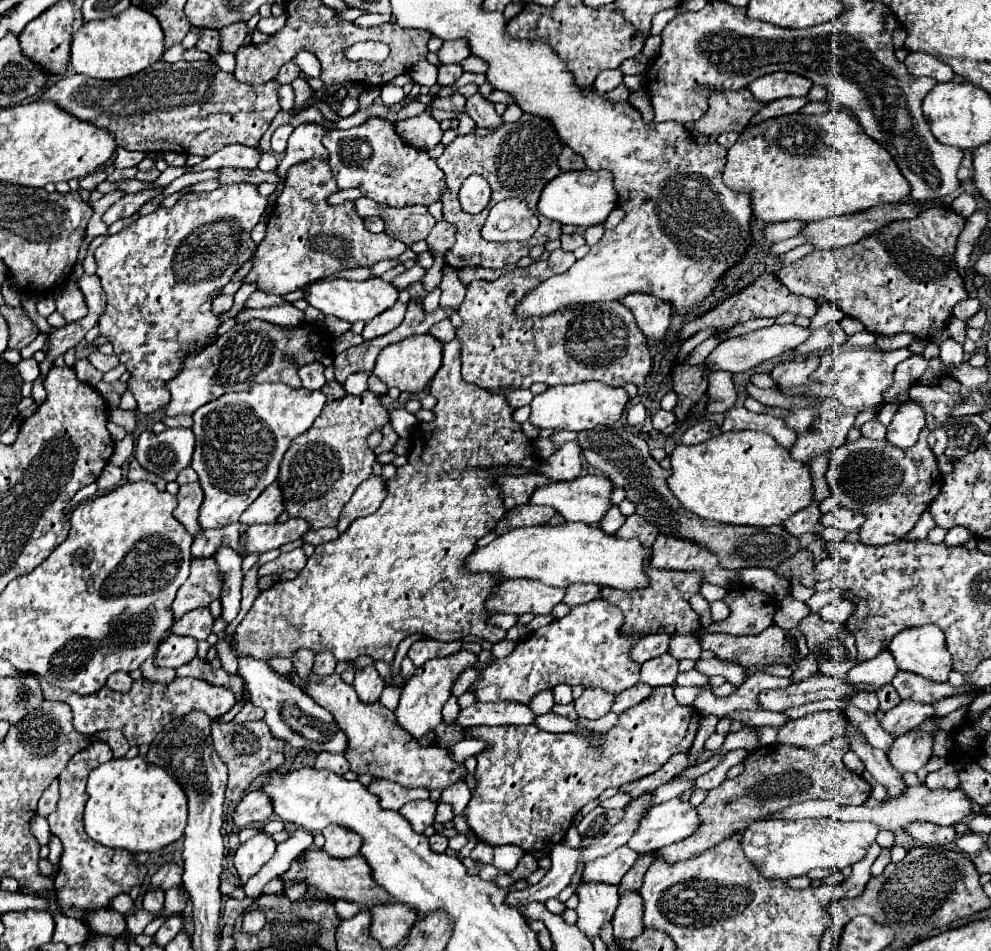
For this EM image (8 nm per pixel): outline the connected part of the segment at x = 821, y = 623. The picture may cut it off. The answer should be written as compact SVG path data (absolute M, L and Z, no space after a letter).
M808 614L808 616L798 624L798 630L806 636L810 652L816 654L816 646L836 640L836 642L848 646L850 660L856 664L856 640L854 640L854 636L852 636L850 632L840 632L840 630L846 630L844 626L826 622L826 620L822 620L818 614Z

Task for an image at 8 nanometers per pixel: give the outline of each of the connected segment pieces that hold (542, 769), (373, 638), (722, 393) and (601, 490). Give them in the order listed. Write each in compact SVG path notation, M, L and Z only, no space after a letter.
M656 686L652 688L652 694L646 700L622 712L614 728L600 734L598 746L592 746L590 738L582 734L552 734L540 730L538 726L468 728L468 736L482 738L490 744L484 752L476 756L478 766L474 778L478 780L478 788L474 790L472 800L466 808L468 826L478 836L478 840L490 846L514 844L524 852L550 850L564 840L566 830L570 828L580 808L590 800L596 800L606 788L618 788L622 784L648 776L660 770L672 754L688 752L696 738L700 720L702 716L696 712L694 706L682 706L676 702L672 686Z
M452 340L452 342L444 344L444 360L442 360L440 370L436 372L436 378L430 382L430 392L432 392L434 398L438 398L438 404L432 408L432 412L436 414L436 420L434 422L420 423L420 427L415 431L418 434L412 438L414 446L410 450L408 464L398 468L396 476L388 480L388 484L386 484L388 496L384 498L382 506L374 514L354 520L350 524L350 528L344 534L340 534L338 540L322 544L322 546L316 546L314 556L308 558L306 566L298 572L298 576L294 580L288 580L288 582L278 580L274 586L270 586L268 590L260 592L260 596L254 600L252 608L248 610L248 614L244 616L244 620L240 622L240 626L236 630L236 642L230 644L230 648L236 654L240 654L240 656L246 654L246 656L252 656L256 660L272 660L272 658L292 658L298 650L308 648L312 652L332 652L336 660L354 660L354 658L358 658L362 654L368 654L368 656L372 656L376 660L384 660L384 662L390 664L394 660L398 644L408 634L414 634L414 632L424 632L428 638L434 638L434 640L460 640L460 638L466 638L468 634L486 638L486 640L492 640L492 642L498 642L498 640L504 638L504 632L496 632L498 628L486 624L488 614L486 614L486 610L482 606L482 602L486 600L486 594L490 594L490 590L492 590L492 582L498 582L498 578L494 578L492 574L486 574L486 572L470 574L468 570L464 570L464 558L474 550L474 544L476 544L478 538L482 538L482 536L486 536L488 532L494 530L496 522L504 514L502 498L498 498L498 490L494 490L494 486L492 486L496 474L482 474L482 468L512 464L512 466L524 466L528 470L534 470L538 466L538 458L534 456L532 442L522 434L520 424L512 420L512 408L506 406L506 400L500 394L492 394L488 390L482 390L482 388L462 380L458 340Z
M718 370L708 376L708 412L728 412L736 402L732 374Z
M594 474L594 476L582 476L582 478L574 478L574 480L566 480L566 482L562 480L562 482L550 482L550 484L538 486L530 496L530 504L550 506L556 512L560 512L568 522L598 524L602 520L602 516L606 514L606 510L612 506L610 494L612 494L612 486L610 486L608 478Z

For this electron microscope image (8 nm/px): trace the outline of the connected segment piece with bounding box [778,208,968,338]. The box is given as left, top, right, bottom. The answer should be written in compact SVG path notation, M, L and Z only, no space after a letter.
M928 208L912 220L890 222L856 244L814 250L796 264L784 266L778 278L794 294L826 298L846 316L860 320L872 334L914 332L918 338L928 338L932 330L946 324L954 304L968 298L956 264L952 264L962 226L964 218L950 208Z

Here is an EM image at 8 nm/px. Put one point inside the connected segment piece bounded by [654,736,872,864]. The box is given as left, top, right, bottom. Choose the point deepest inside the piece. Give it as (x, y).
(775, 777)

